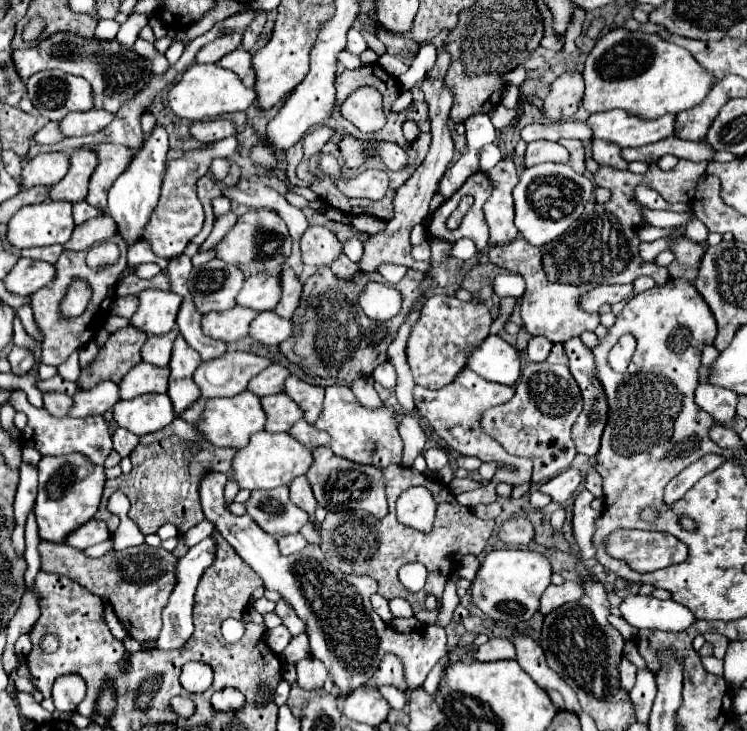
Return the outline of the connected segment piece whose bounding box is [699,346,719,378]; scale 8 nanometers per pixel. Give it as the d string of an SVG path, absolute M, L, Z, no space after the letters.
M707 346L707 348L703 350L703 354L701 354L701 366L699 368L701 378L706 376L710 365L714 362L715 358L717 358L717 354L719 354L719 352L717 352L713 346Z

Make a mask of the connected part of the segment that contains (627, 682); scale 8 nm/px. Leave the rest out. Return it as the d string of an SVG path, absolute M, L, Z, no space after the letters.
M623 658L623 660L619 662L619 684L621 684L621 690L629 692L629 690L633 688L633 684L635 684L635 674L637 674L637 668L635 668L627 658Z

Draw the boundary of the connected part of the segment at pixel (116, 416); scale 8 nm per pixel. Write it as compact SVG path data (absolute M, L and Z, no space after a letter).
M143 394L133 400L119 400L113 406L113 420L137 436L161 430L173 418L175 410L167 394Z

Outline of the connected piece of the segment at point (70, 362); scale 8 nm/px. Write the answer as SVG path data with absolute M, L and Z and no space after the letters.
M73 352L57 370L59 370L59 374L61 374L65 380L75 382L77 376L79 376L79 352Z

